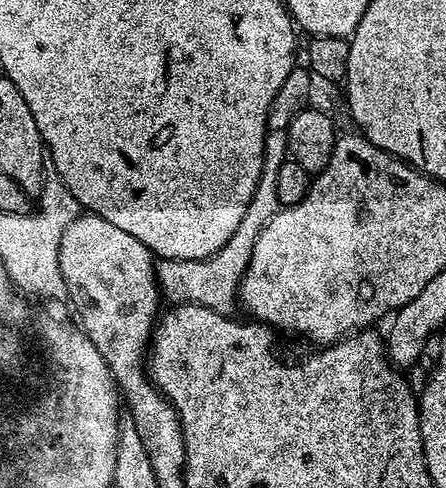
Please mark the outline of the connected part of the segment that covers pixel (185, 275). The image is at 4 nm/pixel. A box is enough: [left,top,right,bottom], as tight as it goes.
[156,130,289,313]

